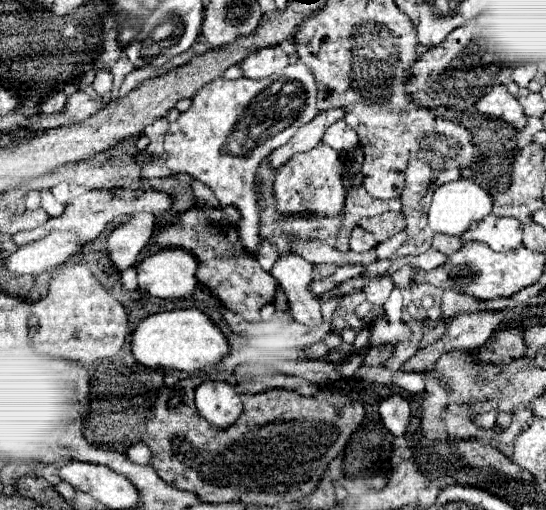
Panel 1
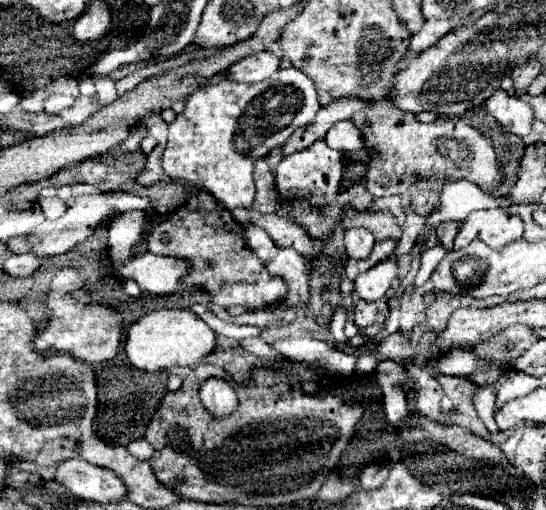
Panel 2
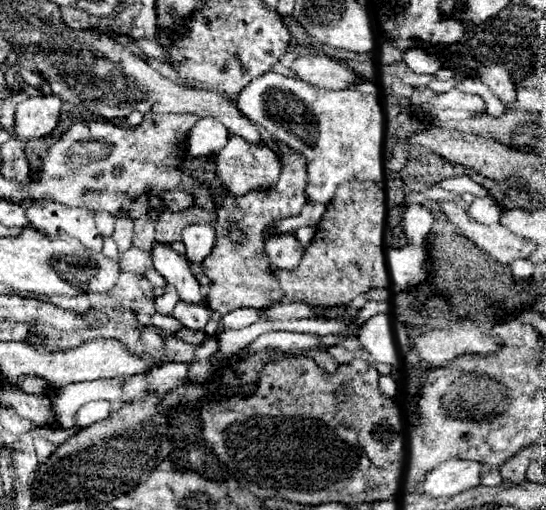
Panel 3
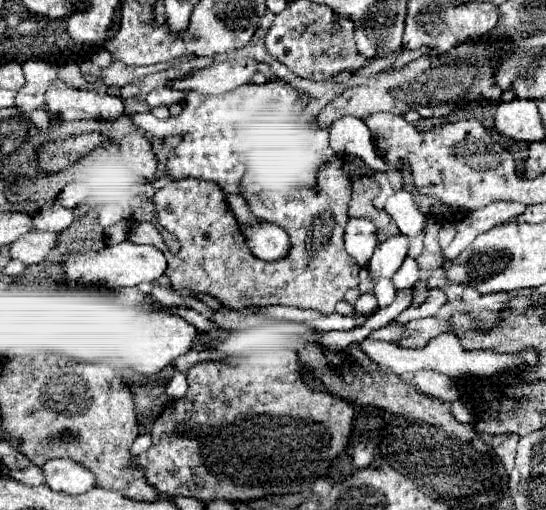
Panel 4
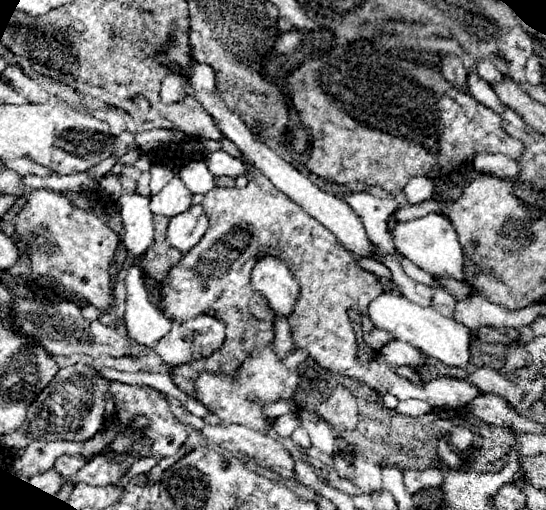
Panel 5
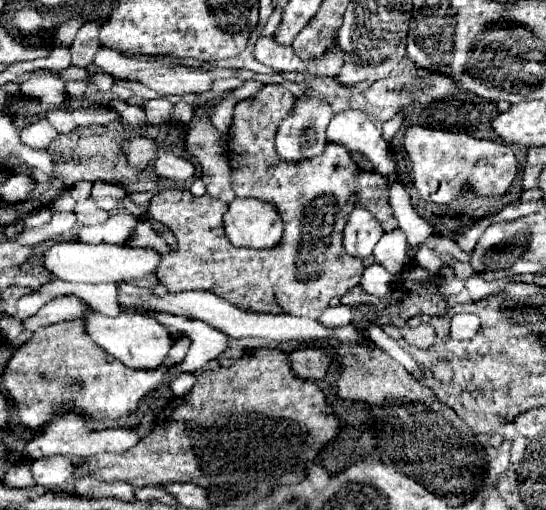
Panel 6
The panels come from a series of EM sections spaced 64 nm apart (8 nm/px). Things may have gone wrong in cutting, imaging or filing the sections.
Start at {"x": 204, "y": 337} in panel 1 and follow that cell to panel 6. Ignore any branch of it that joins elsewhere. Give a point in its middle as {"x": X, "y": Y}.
{"x": 139, "y": 341}

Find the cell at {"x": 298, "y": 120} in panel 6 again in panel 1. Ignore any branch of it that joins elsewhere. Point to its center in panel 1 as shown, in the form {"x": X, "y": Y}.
{"x": 313, "y": 181}

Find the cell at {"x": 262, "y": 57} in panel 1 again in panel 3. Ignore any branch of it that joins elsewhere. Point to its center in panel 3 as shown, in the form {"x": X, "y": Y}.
{"x": 324, "y": 72}

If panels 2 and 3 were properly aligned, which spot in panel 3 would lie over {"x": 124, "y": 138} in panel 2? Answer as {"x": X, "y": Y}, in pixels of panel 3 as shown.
{"x": 408, "y": 138}

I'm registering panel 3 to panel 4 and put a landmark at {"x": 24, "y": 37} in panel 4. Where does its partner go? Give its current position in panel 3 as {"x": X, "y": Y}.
{"x": 507, "y": 37}

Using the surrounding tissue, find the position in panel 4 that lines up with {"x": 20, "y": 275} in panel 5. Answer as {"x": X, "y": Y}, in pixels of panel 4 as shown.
{"x": 483, "y": 113}

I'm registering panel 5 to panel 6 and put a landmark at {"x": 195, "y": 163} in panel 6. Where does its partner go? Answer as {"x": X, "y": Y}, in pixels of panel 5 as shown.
{"x": 296, "y": 373}

